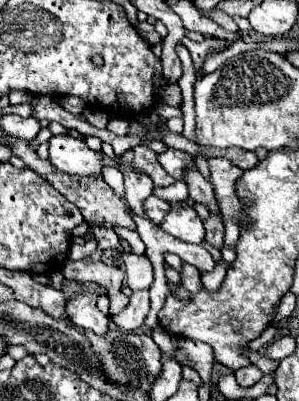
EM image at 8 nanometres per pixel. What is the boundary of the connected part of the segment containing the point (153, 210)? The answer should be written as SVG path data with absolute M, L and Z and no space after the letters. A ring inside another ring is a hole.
M151 196L151 198L145 200L145 210L147 210L151 222L157 222L157 226L159 226L159 224L163 222L163 218L165 218L165 216L169 214L169 210L171 210L171 202L161 200L161 198L157 198L157 196Z

